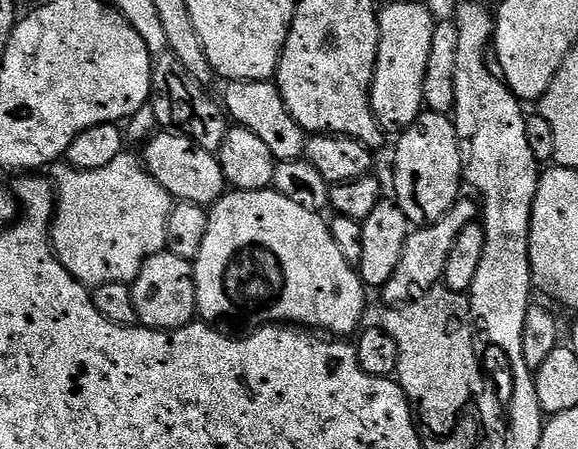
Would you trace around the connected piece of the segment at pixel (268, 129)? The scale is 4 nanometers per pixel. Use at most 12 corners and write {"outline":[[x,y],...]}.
{"outline":[[273,80],[231,81],[224,108],[276,162],[305,154],[308,134]]}

